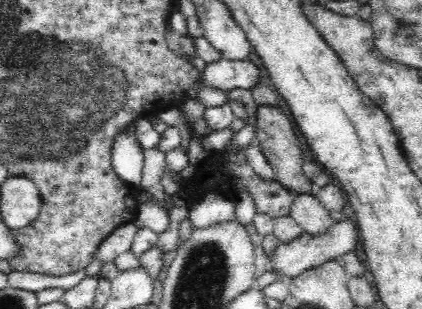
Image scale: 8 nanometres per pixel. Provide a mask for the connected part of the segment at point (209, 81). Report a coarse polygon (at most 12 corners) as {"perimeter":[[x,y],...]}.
{"perimeter":[[207,61],[201,85],[250,90],[264,80],[252,61]]}

